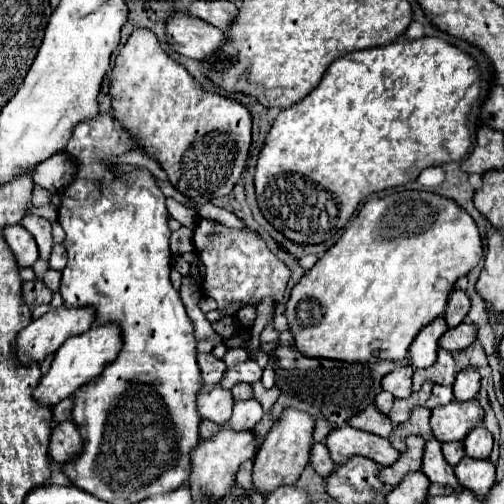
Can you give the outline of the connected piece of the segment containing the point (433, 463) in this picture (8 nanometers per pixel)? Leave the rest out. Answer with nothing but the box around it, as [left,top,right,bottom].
[422,439,462,491]

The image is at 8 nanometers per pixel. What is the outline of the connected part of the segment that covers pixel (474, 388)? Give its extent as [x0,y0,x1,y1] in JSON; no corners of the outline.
[454,367,480,401]

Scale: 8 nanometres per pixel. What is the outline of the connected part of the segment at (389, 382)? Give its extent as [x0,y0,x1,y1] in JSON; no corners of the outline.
[382,367,414,399]

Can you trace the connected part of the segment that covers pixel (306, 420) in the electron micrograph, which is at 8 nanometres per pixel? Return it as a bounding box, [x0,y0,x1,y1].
[252,407,314,495]

